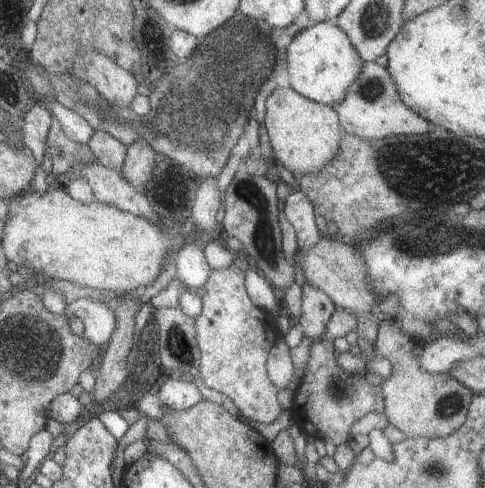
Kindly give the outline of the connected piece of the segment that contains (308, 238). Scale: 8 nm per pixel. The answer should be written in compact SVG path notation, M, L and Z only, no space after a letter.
M302 191L292 192L285 199L286 219L294 227L297 242L302 246L312 246L320 240L322 234L318 230L315 222L315 211L312 202L306 198Z

